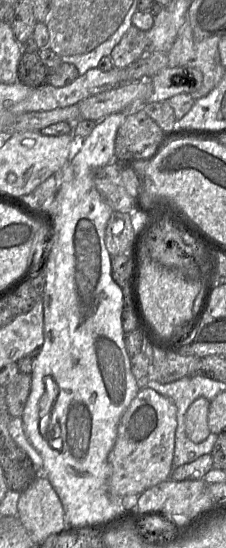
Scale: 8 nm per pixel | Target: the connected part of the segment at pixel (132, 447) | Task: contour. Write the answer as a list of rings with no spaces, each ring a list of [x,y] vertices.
[[[148,387],[140,389],[118,424],[116,443],[108,460],[111,466],[109,491],[115,497],[139,496],[170,478],[173,471],[176,405]]]

